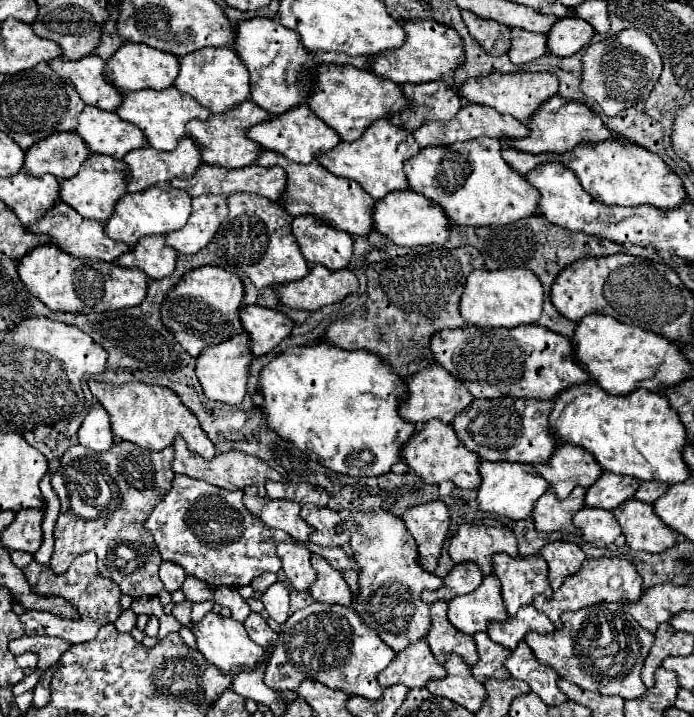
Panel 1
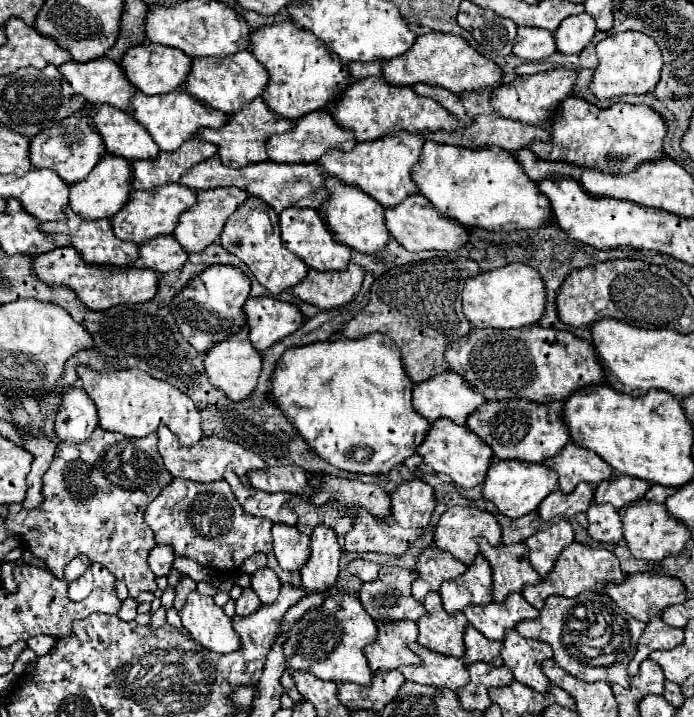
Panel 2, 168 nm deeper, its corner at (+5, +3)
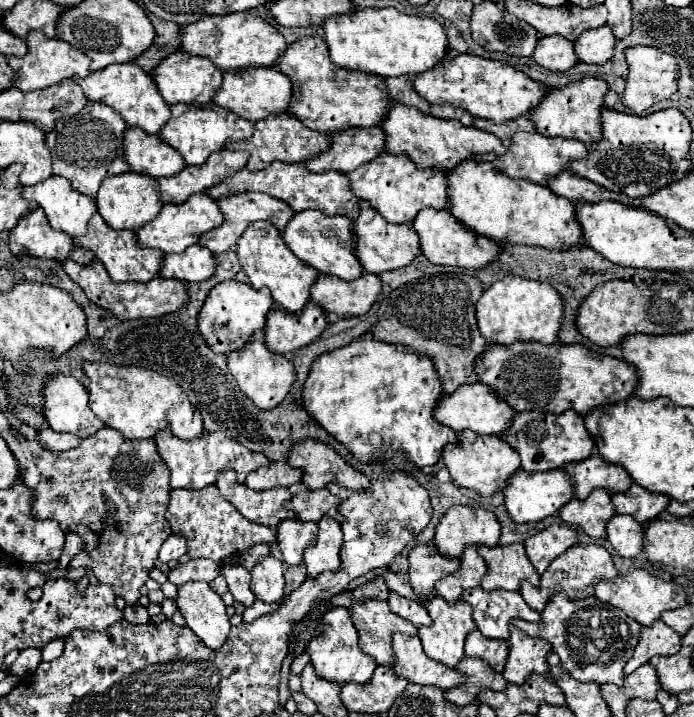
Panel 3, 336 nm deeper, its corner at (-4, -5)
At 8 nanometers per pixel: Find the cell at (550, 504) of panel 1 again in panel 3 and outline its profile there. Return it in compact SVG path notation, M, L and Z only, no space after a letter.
M594 490L586 500L572 498L570 504L560 510L560 518L566 524L578 526L594 538L606 538L606 524L614 514L616 510L608 490Z

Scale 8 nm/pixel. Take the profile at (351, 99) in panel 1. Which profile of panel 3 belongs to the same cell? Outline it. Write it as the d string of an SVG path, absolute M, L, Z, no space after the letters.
M394 104L380 124L386 132L386 152L390 154L406 154L418 168L438 168L438 170L454 170L460 162L470 160L476 154L504 154L504 144L490 132L478 130L474 126L462 126L456 120L440 120L430 114L422 114L416 108L408 108L402 104Z

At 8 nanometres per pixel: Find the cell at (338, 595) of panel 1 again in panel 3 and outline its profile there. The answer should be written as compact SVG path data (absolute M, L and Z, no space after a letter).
M322 516L318 528L320 530L316 542L308 546L304 552L304 562L310 578L316 578L326 570L336 572L336 568L340 568L340 546L342 546L340 524L330 516Z

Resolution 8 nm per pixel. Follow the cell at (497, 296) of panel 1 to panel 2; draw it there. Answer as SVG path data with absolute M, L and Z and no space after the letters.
M509 264L491 272L481 272L465 282L463 312L475 328L521 328L537 324L545 308L545 284L539 272L525 264Z

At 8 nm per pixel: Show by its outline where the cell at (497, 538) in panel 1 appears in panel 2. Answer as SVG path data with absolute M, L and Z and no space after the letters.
M449 508L435 530L435 544L467 566L471 566L479 554L479 538L489 540L491 546L499 546L503 540L495 516L479 508Z

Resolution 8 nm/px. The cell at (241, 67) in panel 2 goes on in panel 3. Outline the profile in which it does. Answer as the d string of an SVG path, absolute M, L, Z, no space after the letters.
M250 68L248 72L226 72L220 92L216 92L216 96L212 98L214 104L250 122L264 120L270 114L288 112L290 100L292 100L292 82L278 68Z

